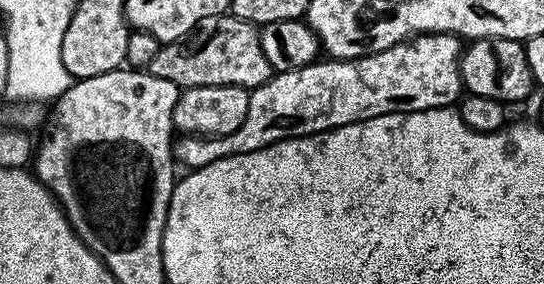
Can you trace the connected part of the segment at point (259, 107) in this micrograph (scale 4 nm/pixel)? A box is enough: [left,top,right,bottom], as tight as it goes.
[172,35,464,169]

